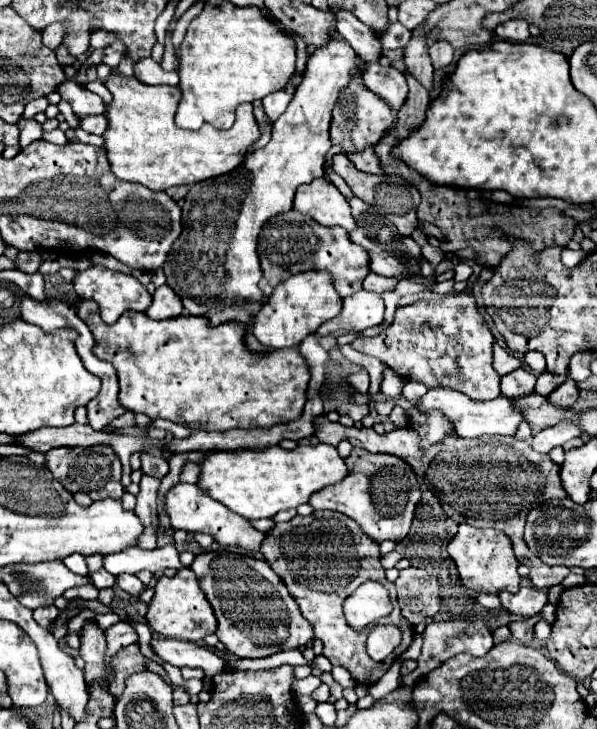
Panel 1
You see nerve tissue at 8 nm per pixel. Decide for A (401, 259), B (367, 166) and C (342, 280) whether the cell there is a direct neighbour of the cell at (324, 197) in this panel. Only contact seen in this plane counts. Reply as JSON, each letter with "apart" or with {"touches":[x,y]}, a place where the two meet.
{"A":{"touches":[352,217]},"B":"apart","C":{"touches":[318,222]}}

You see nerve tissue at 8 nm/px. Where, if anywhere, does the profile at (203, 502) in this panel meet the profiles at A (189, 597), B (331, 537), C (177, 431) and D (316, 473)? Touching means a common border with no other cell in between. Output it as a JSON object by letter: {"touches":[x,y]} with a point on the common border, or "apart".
{"A":"apart","B":{"touches":[261,541]},"C":"apart","D":{"touches":[221,503]}}

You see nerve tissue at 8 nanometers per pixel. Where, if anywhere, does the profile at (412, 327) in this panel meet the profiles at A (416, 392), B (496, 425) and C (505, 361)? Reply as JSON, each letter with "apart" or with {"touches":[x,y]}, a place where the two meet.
{"A":{"touches":[419,382]},"B":{"touches":[462,393]},"C":{"touches":[493,359]}}

